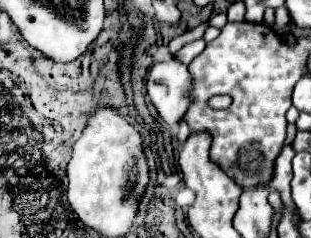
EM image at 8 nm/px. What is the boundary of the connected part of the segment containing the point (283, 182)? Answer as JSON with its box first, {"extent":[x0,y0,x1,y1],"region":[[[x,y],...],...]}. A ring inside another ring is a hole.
{"extent":[269,144,295,206],"region":[[[287,144],[281,150],[281,154],[279,154],[277,162],[275,162],[275,180],[271,180],[271,184],[269,184],[273,190],[277,190],[281,194],[281,200],[287,206],[293,204],[293,200],[291,200],[291,186],[289,186],[289,182],[293,178],[293,172],[291,172],[293,156],[295,156],[295,150]]]}

